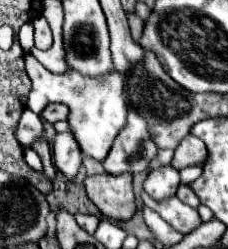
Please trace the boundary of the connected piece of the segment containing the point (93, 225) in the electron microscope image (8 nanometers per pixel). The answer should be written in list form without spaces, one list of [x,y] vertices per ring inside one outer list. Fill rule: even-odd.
[[[75,215],[75,221],[87,231],[87,233],[95,233],[95,229],[97,229],[97,223],[99,223],[99,217],[95,217],[95,215]]]

